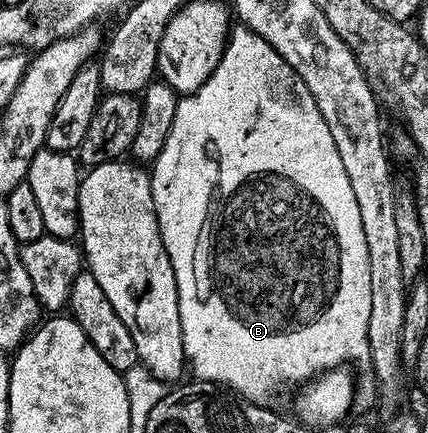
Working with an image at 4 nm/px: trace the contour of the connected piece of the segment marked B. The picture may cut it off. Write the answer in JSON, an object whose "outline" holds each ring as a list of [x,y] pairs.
{"outline":[[[241,24],[231,29],[220,64],[216,64],[212,76],[208,76],[208,80],[204,80],[194,93],[179,97],[176,120],[172,120],[168,140],[164,140],[164,148],[152,163],[150,183],[160,236],[176,276],[180,328],[188,370],[194,373],[191,375],[197,381],[217,382],[241,398],[262,404],[267,401],[265,398],[272,397],[289,382],[305,384],[325,371],[347,364],[359,366],[364,372],[370,370],[368,311],[372,309],[372,288],[368,273],[368,244],[364,244],[360,208],[356,205],[348,172],[344,172],[336,140],[332,140],[332,132],[328,132],[328,124],[324,116],[320,116],[316,100],[312,100],[308,88],[298,79],[294,69],[280,56],[280,52],[276,52],[276,48],[272,48],[272,44],[268,44],[268,40],[264,40],[264,36]]]}

